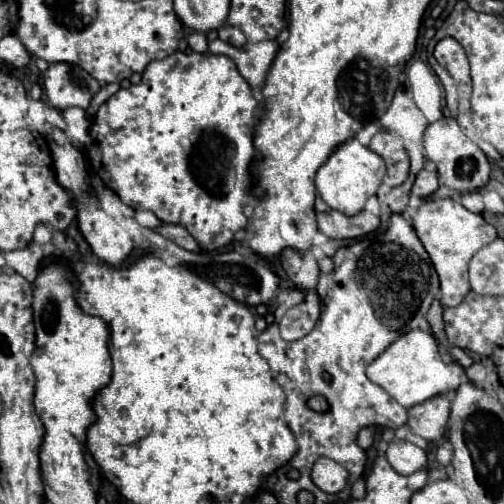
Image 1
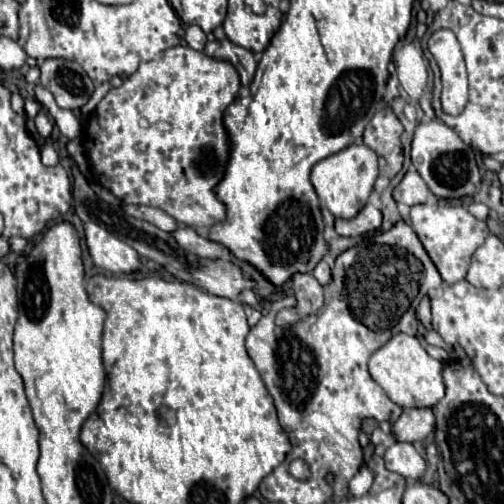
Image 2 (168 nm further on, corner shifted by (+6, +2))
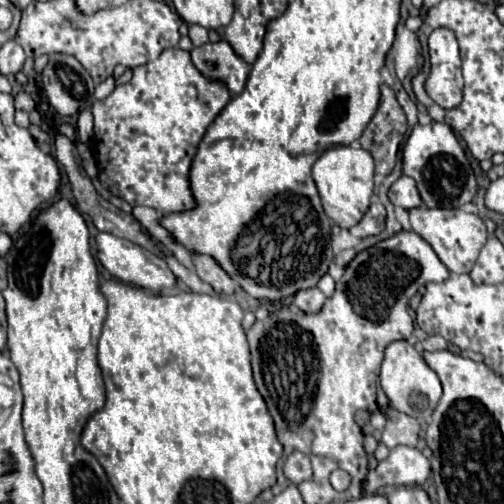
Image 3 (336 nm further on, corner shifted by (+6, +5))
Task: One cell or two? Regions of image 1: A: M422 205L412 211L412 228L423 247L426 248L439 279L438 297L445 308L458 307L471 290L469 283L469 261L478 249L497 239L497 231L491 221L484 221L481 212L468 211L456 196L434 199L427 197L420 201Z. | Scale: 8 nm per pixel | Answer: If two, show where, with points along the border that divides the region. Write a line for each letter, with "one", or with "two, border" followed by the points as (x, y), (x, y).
A: one

